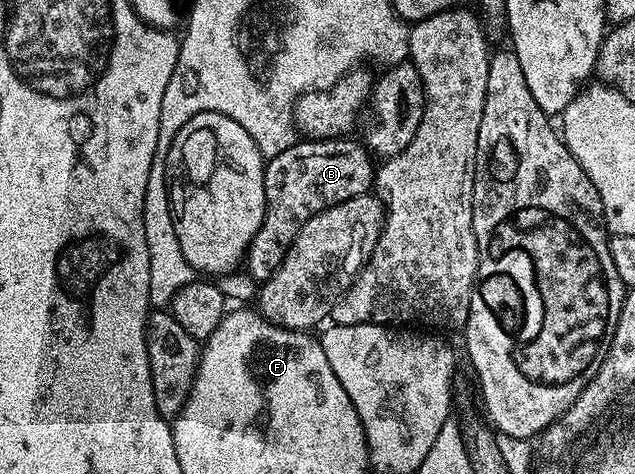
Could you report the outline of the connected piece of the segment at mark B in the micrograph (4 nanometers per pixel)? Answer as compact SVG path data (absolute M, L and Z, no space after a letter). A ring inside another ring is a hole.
M300 139L278 155L267 158L264 166L264 218L262 227L248 244L246 272L258 283L275 273L284 261L288 248L295 243L298 231L311 217L358 195L374 185L374 157L359 140Z

